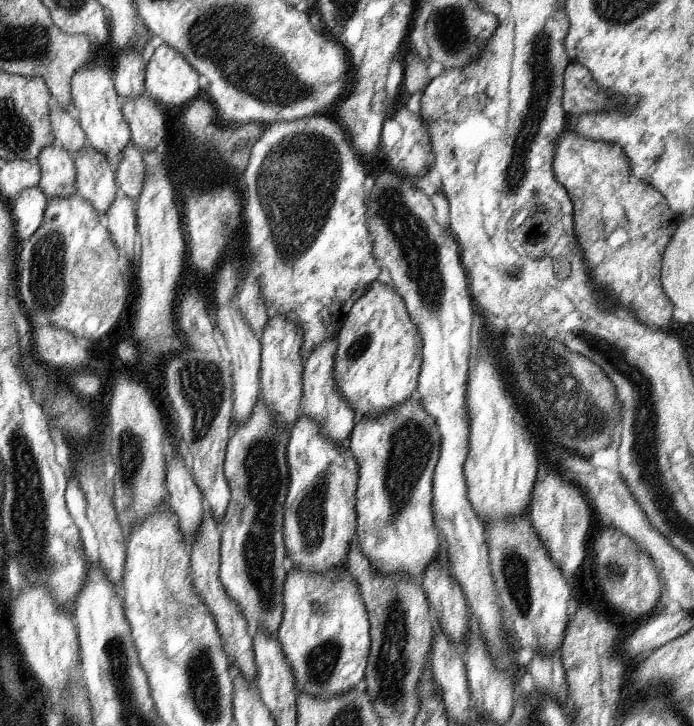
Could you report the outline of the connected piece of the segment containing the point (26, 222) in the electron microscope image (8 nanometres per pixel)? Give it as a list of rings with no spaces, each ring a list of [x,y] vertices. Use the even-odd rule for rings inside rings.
[[[38,186],[27,188],[11,201],[10,217],[16,242],[25,242],[39,228],[47,199]]]

